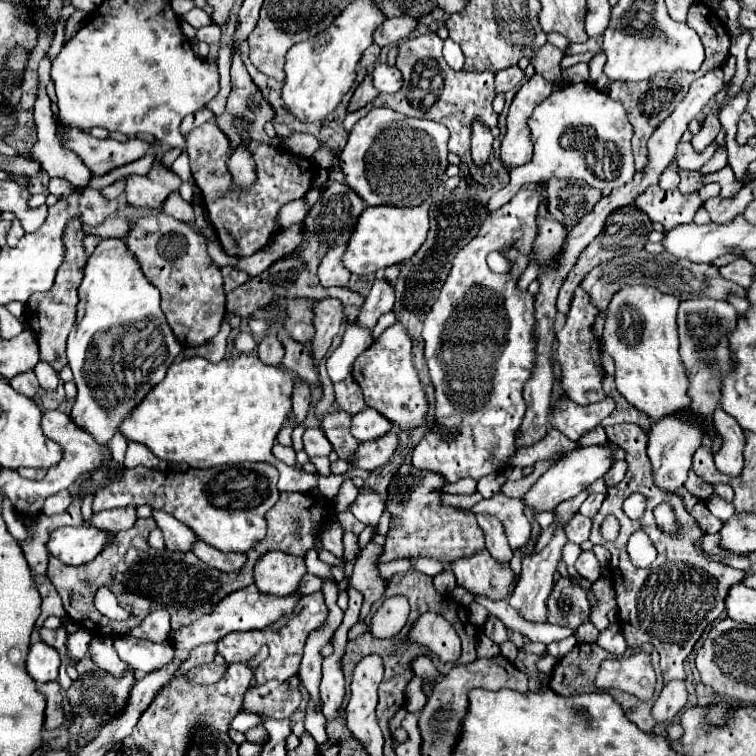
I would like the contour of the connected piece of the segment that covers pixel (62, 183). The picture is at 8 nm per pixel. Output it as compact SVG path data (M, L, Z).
M51 178L49 182L49 192L55 194L57 198L65 198L67 194L73 192L73 186L65 178Z

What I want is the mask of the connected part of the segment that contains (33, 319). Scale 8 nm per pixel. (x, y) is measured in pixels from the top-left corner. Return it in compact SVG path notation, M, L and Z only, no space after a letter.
M71 220L67 230L65 230L65 260L63 266L57 272L55 284L49 292L41 292L41 294L33 294L33 298L29 298L29 302L25 304L25 322L29 324L31 332L35 334L37 342L39 342L39 356L43 362L49 362L57 372L67 364L67 356L65 356L65 340L67 334L71 332L73 324L75 324L75 312L77 312L77 288L81 284L83 278L83 266L87 262L87 254L83 250L83 240L87 238L87 234L83 232L83 226L79 220Z

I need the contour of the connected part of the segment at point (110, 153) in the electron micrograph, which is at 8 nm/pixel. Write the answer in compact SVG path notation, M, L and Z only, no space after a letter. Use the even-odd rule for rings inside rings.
M61 126L61 130L65 134L63 146L73 150L85 162L85 166L97 176L145 156L151 148L149 142L139 138L129 138L125 142L113 138L99 140L93 138L89 132L81 132L77 128Z

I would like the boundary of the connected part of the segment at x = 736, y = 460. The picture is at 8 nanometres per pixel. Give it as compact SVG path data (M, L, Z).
M715 410L713 426L717 426L717 434L721 434L721 450L715 454L715 464L725 474L739 474L743 468L743 446L745 436L741 426L737 426L735 418L729 418L723 410Z

